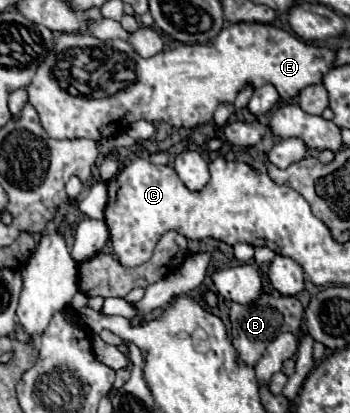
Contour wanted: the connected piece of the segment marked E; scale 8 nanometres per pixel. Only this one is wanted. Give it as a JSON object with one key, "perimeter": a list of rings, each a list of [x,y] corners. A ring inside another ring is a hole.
{"perimeter":[[[234,23],[222,29],[212,45],[178,45],[176,49],[162,51],[154,57],[138,57],[136,51],[126,41],[102,43],[94,35],[86,33],[62,33],[54,41],[54,49],[46,55],[46,61],[38,67],[32,83],[26,87],[28,103],[38,111],[40,125],[54,139],[100,139],[114,137],[128,129],[138,119],[144,121],[166,121],[172,127],[196,127],[210,123],[218,105],[234,101],[236,95],[252,83],[252,87],[262,87],[266,83],[274,85],[284,101],[296,97],[300,89],[322,83],[324,73],[334,67],[334,53],[324,47],[304,43],[290,35],[288,31],[266,25],[266,23]]]}

